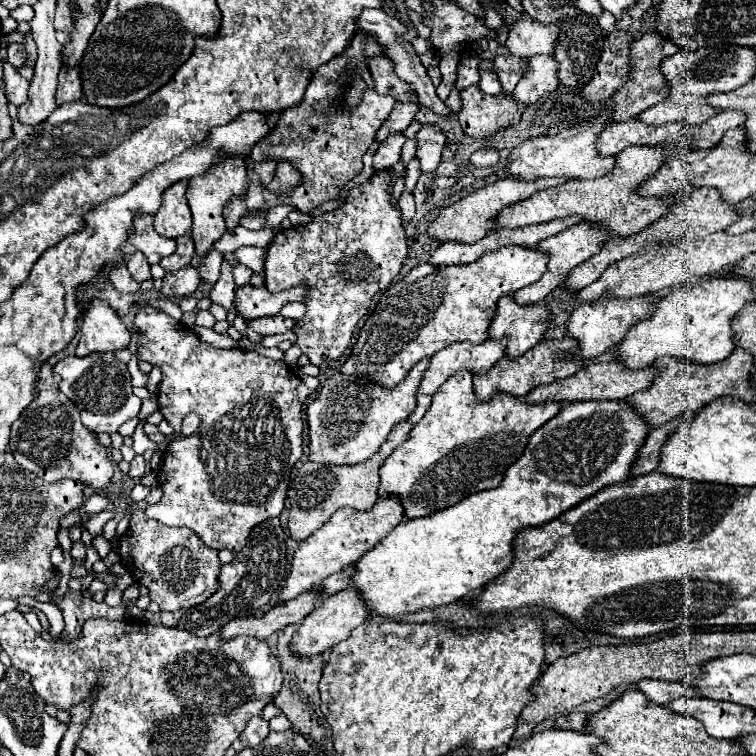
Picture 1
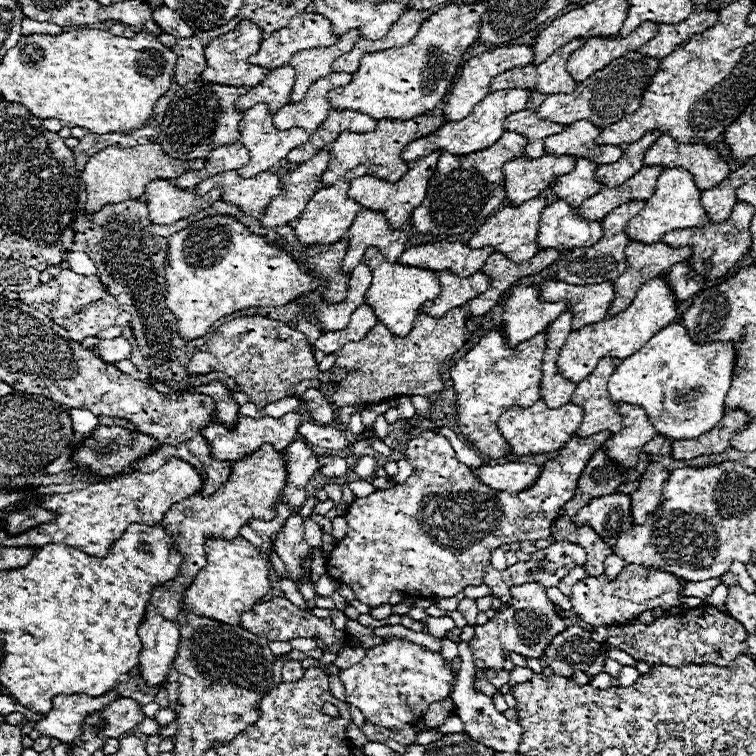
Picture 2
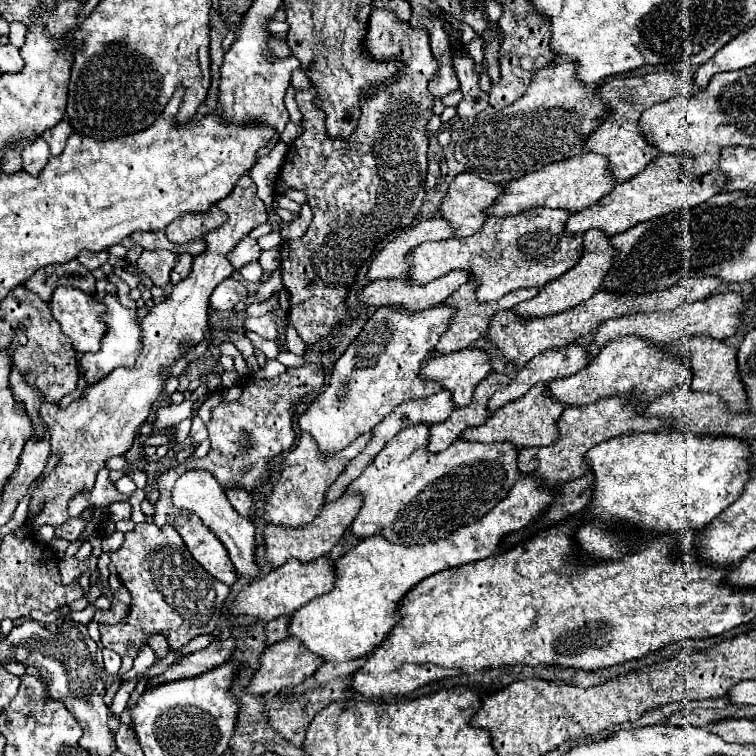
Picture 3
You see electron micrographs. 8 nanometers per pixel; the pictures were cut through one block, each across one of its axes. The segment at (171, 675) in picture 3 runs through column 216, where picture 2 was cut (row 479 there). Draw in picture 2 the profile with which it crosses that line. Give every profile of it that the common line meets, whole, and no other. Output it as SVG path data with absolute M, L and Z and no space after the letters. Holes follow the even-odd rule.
M648 464L646 472L640 476L640 486L634 492L632 502L632 522L644 524L646 514L654 512L660 506L662 500L662 486L668 478L668 470L662 468L662 464Z

